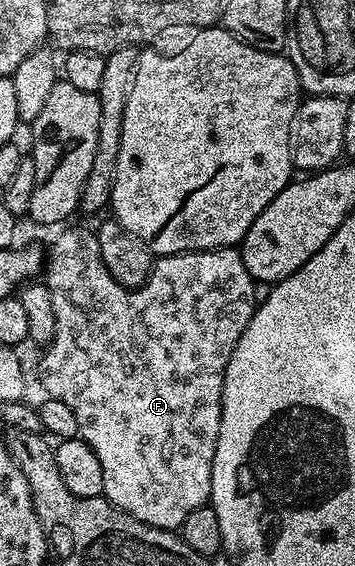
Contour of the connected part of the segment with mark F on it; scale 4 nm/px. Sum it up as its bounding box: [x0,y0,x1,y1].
[41,228,259,530]

